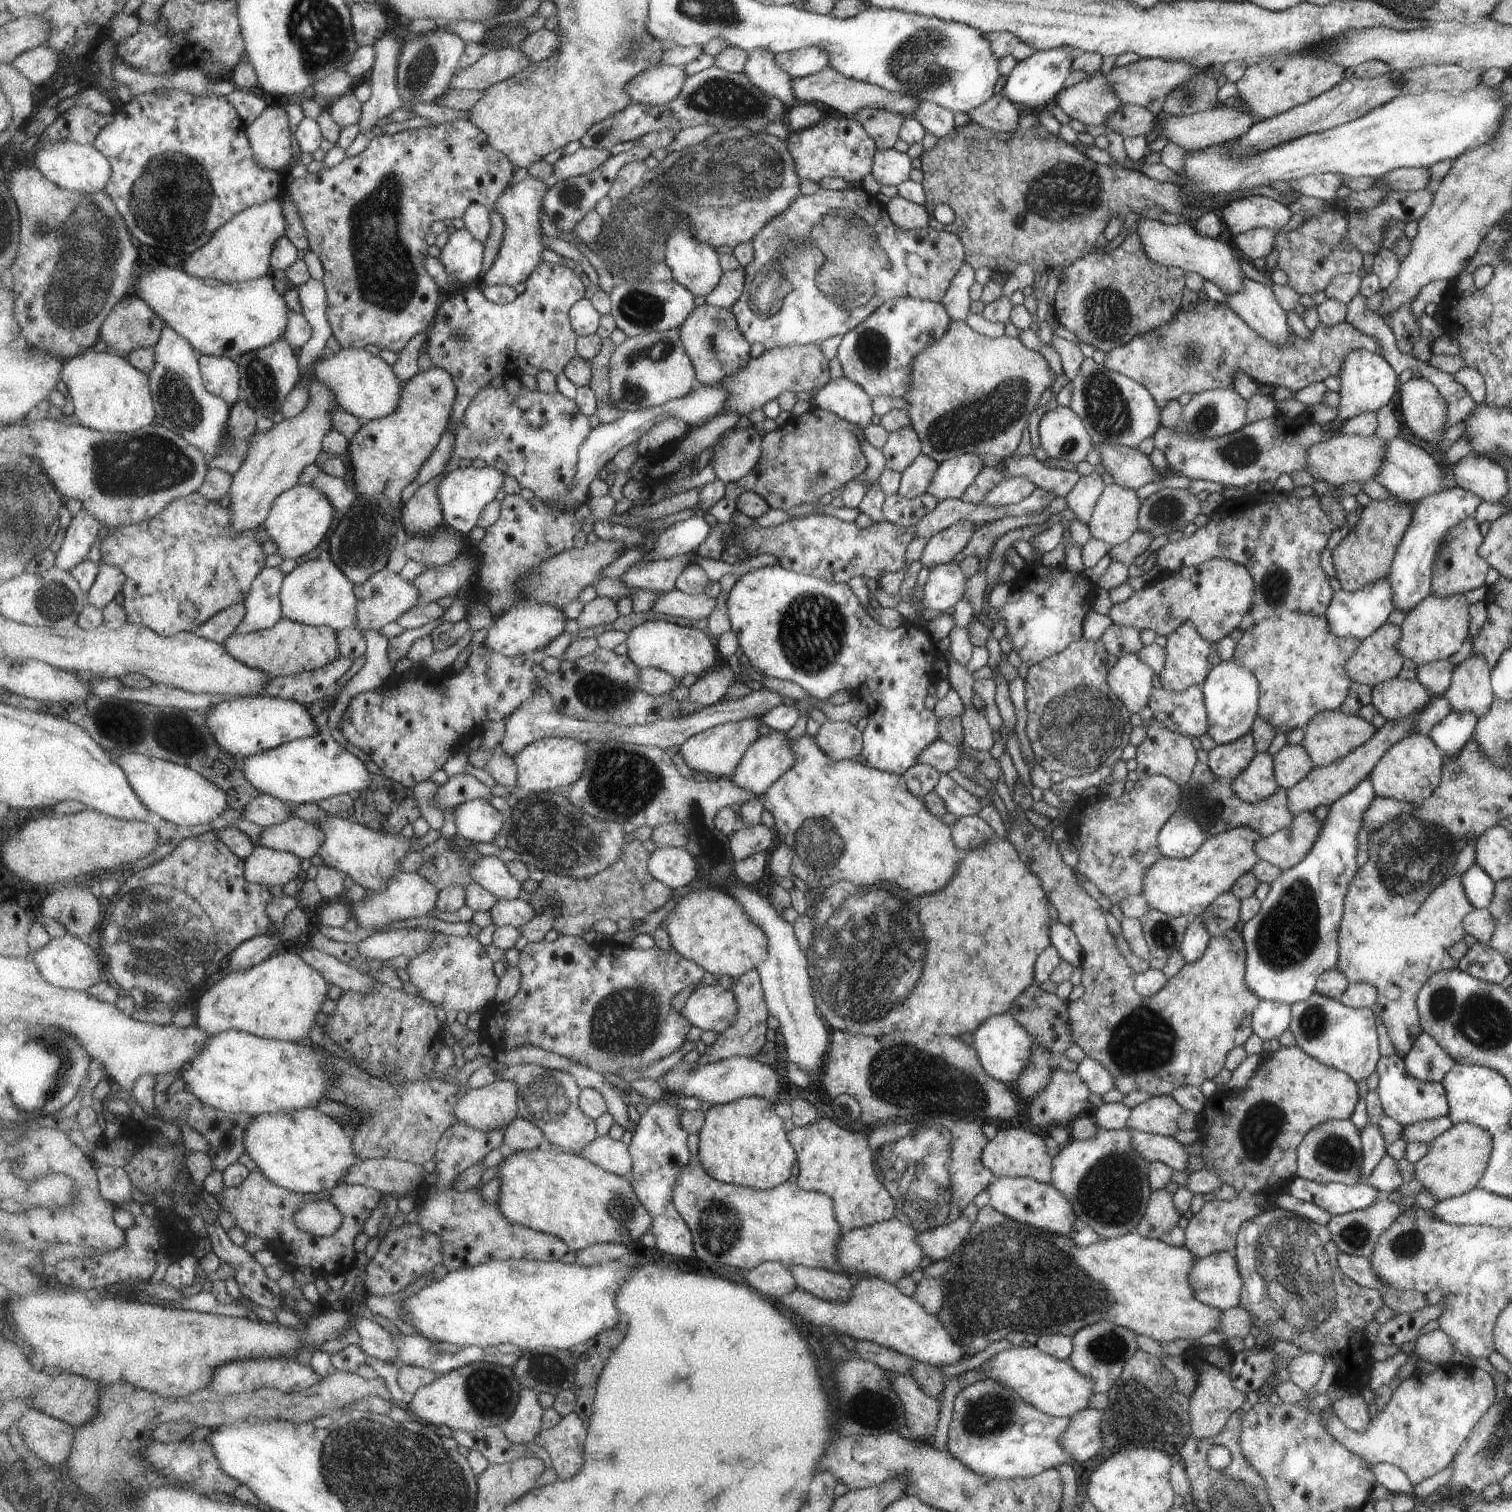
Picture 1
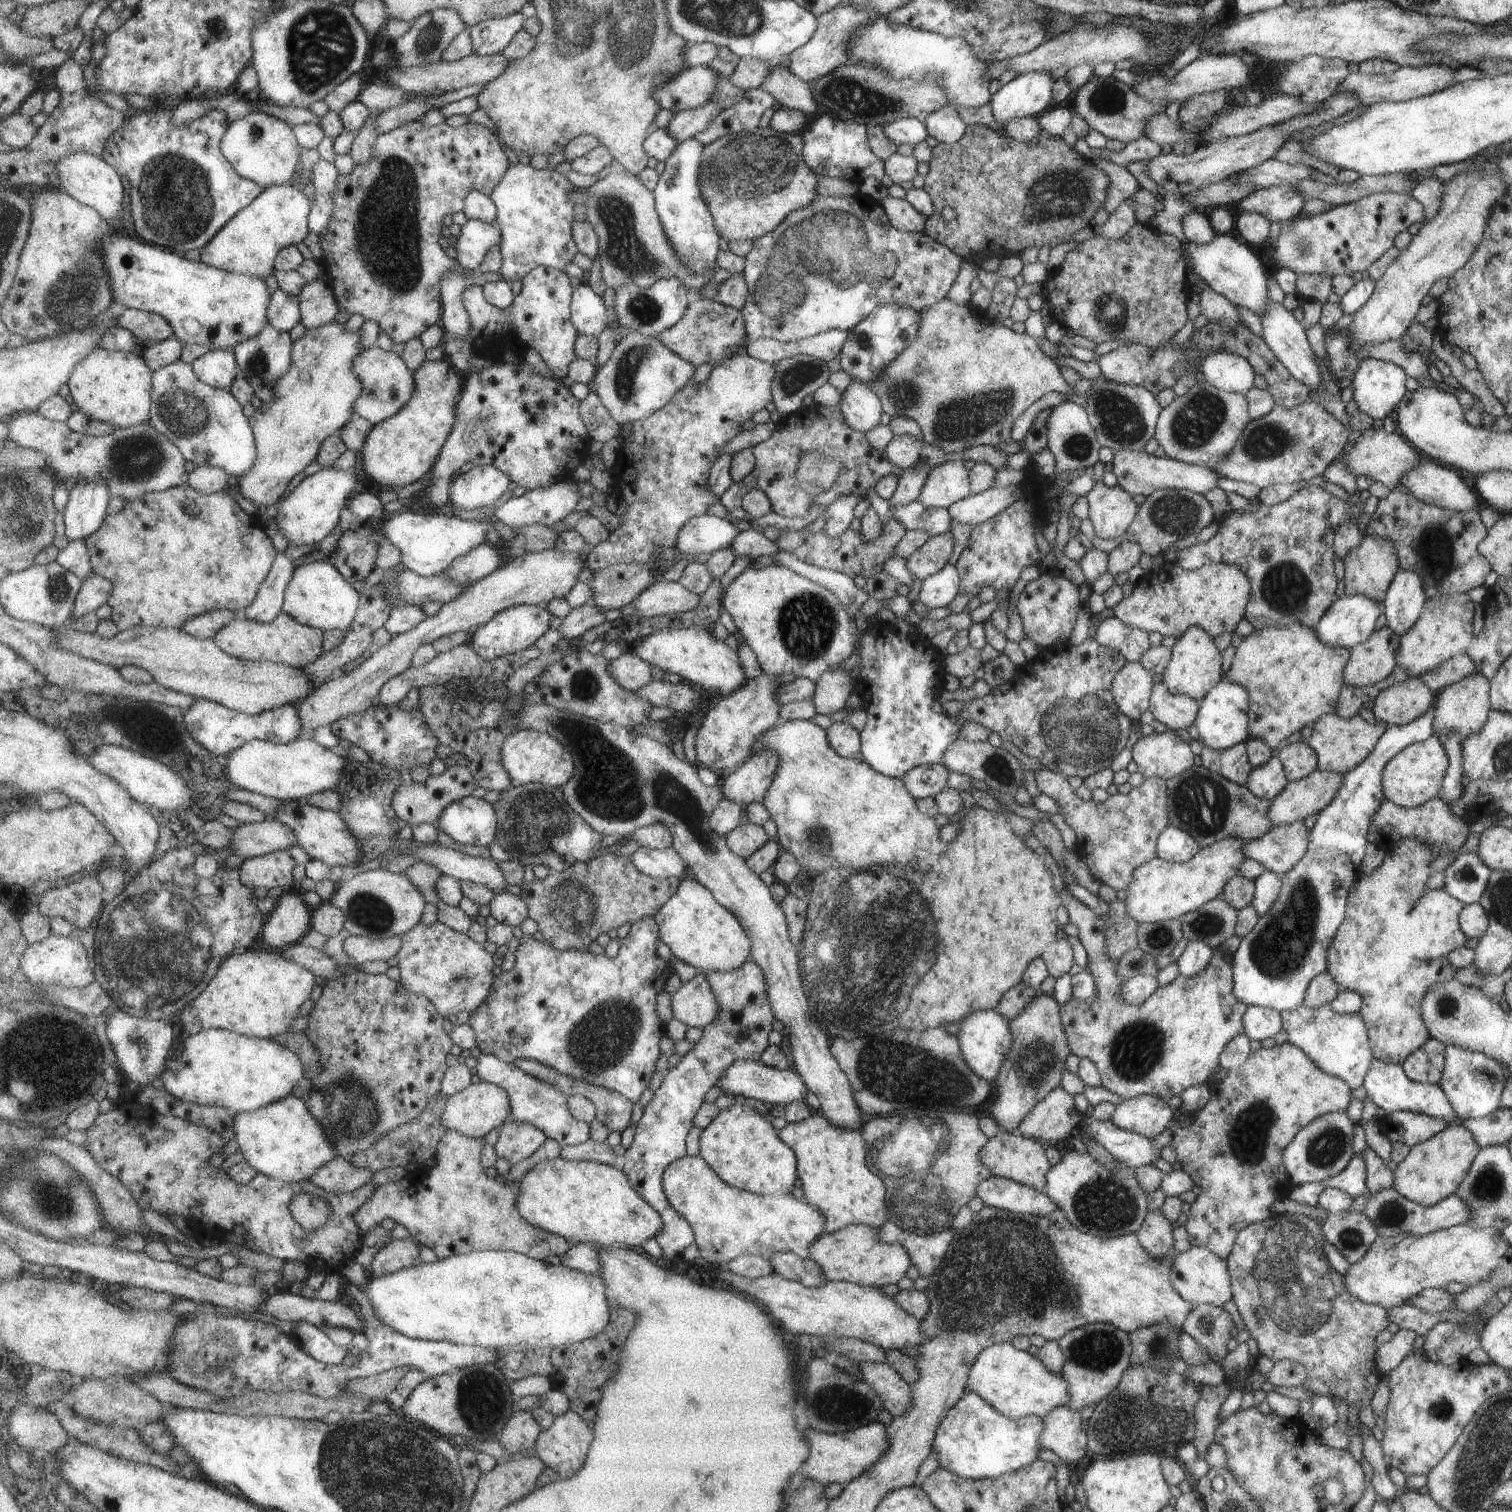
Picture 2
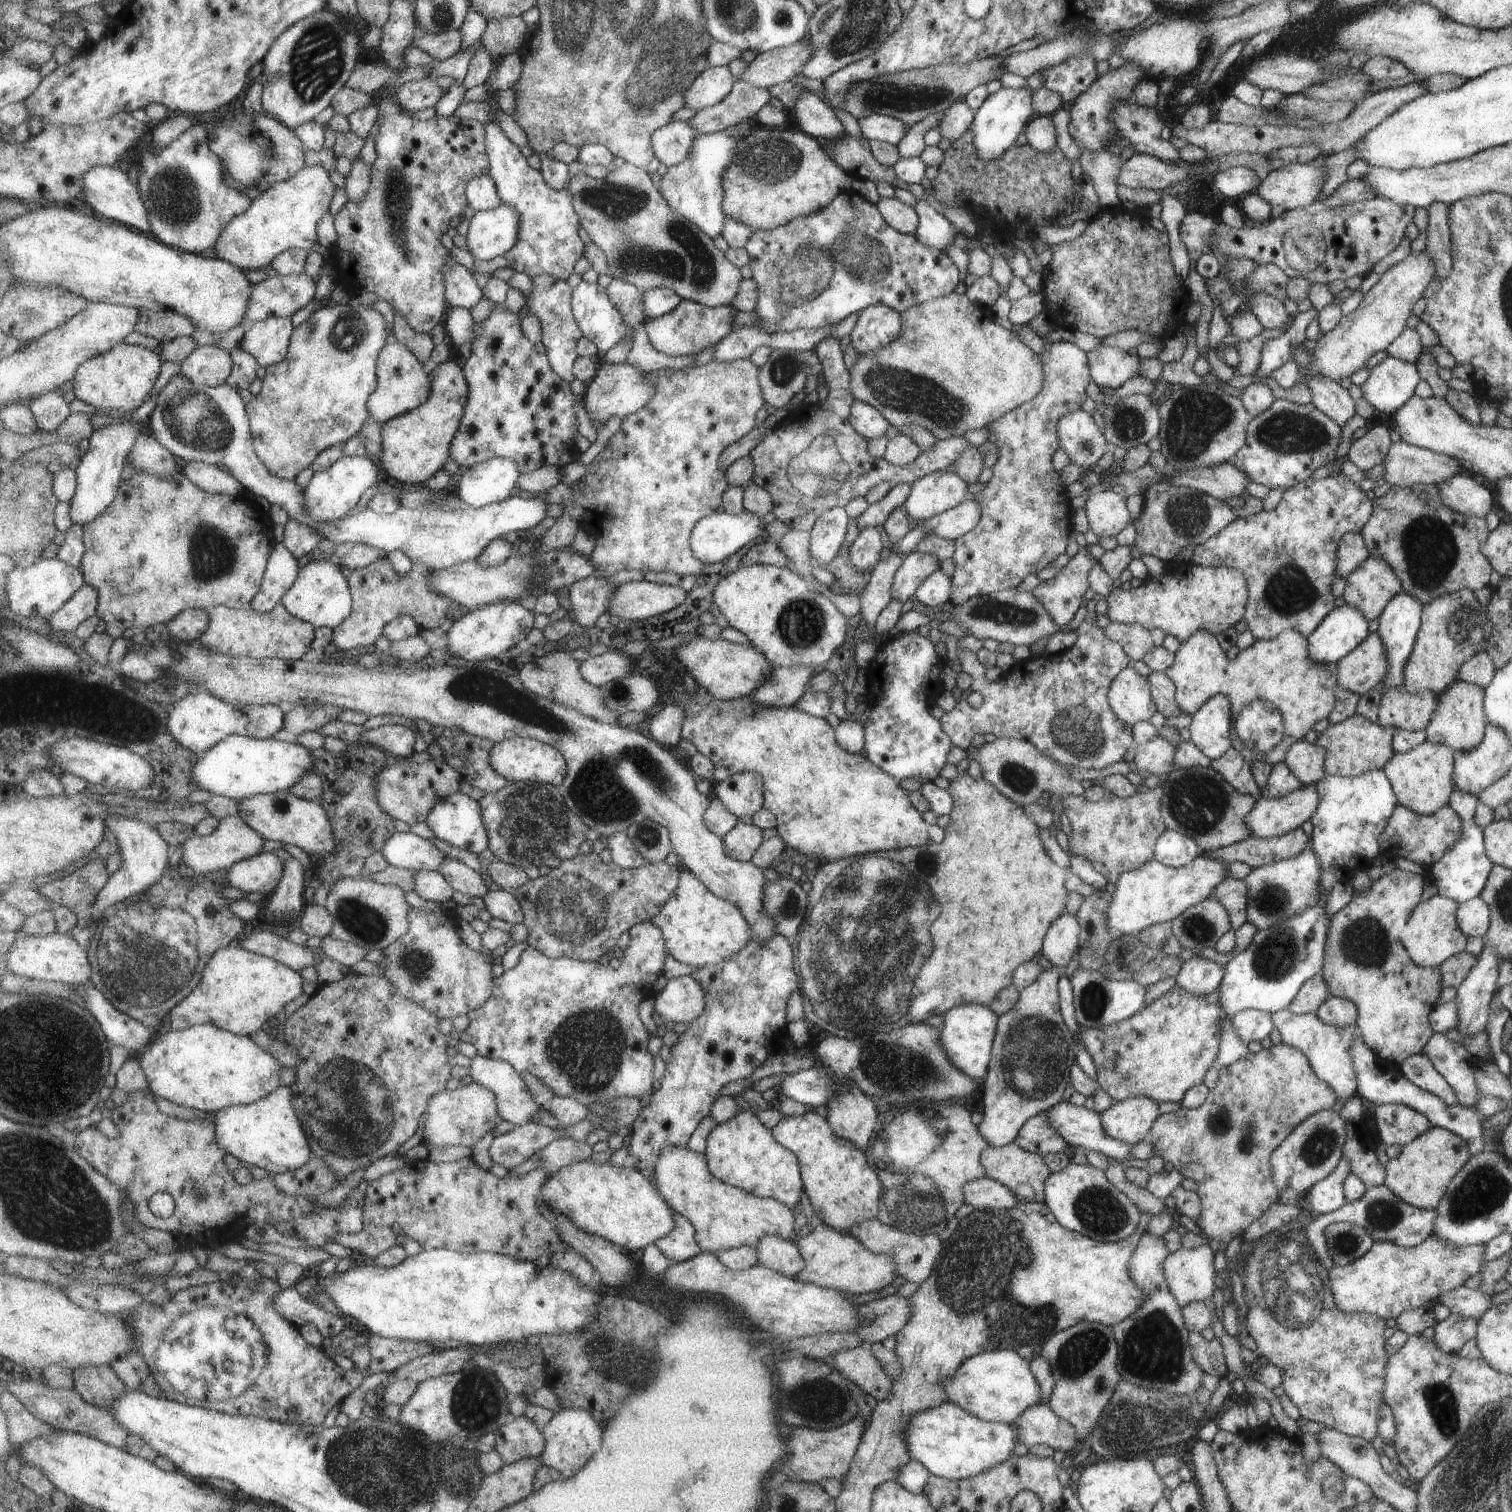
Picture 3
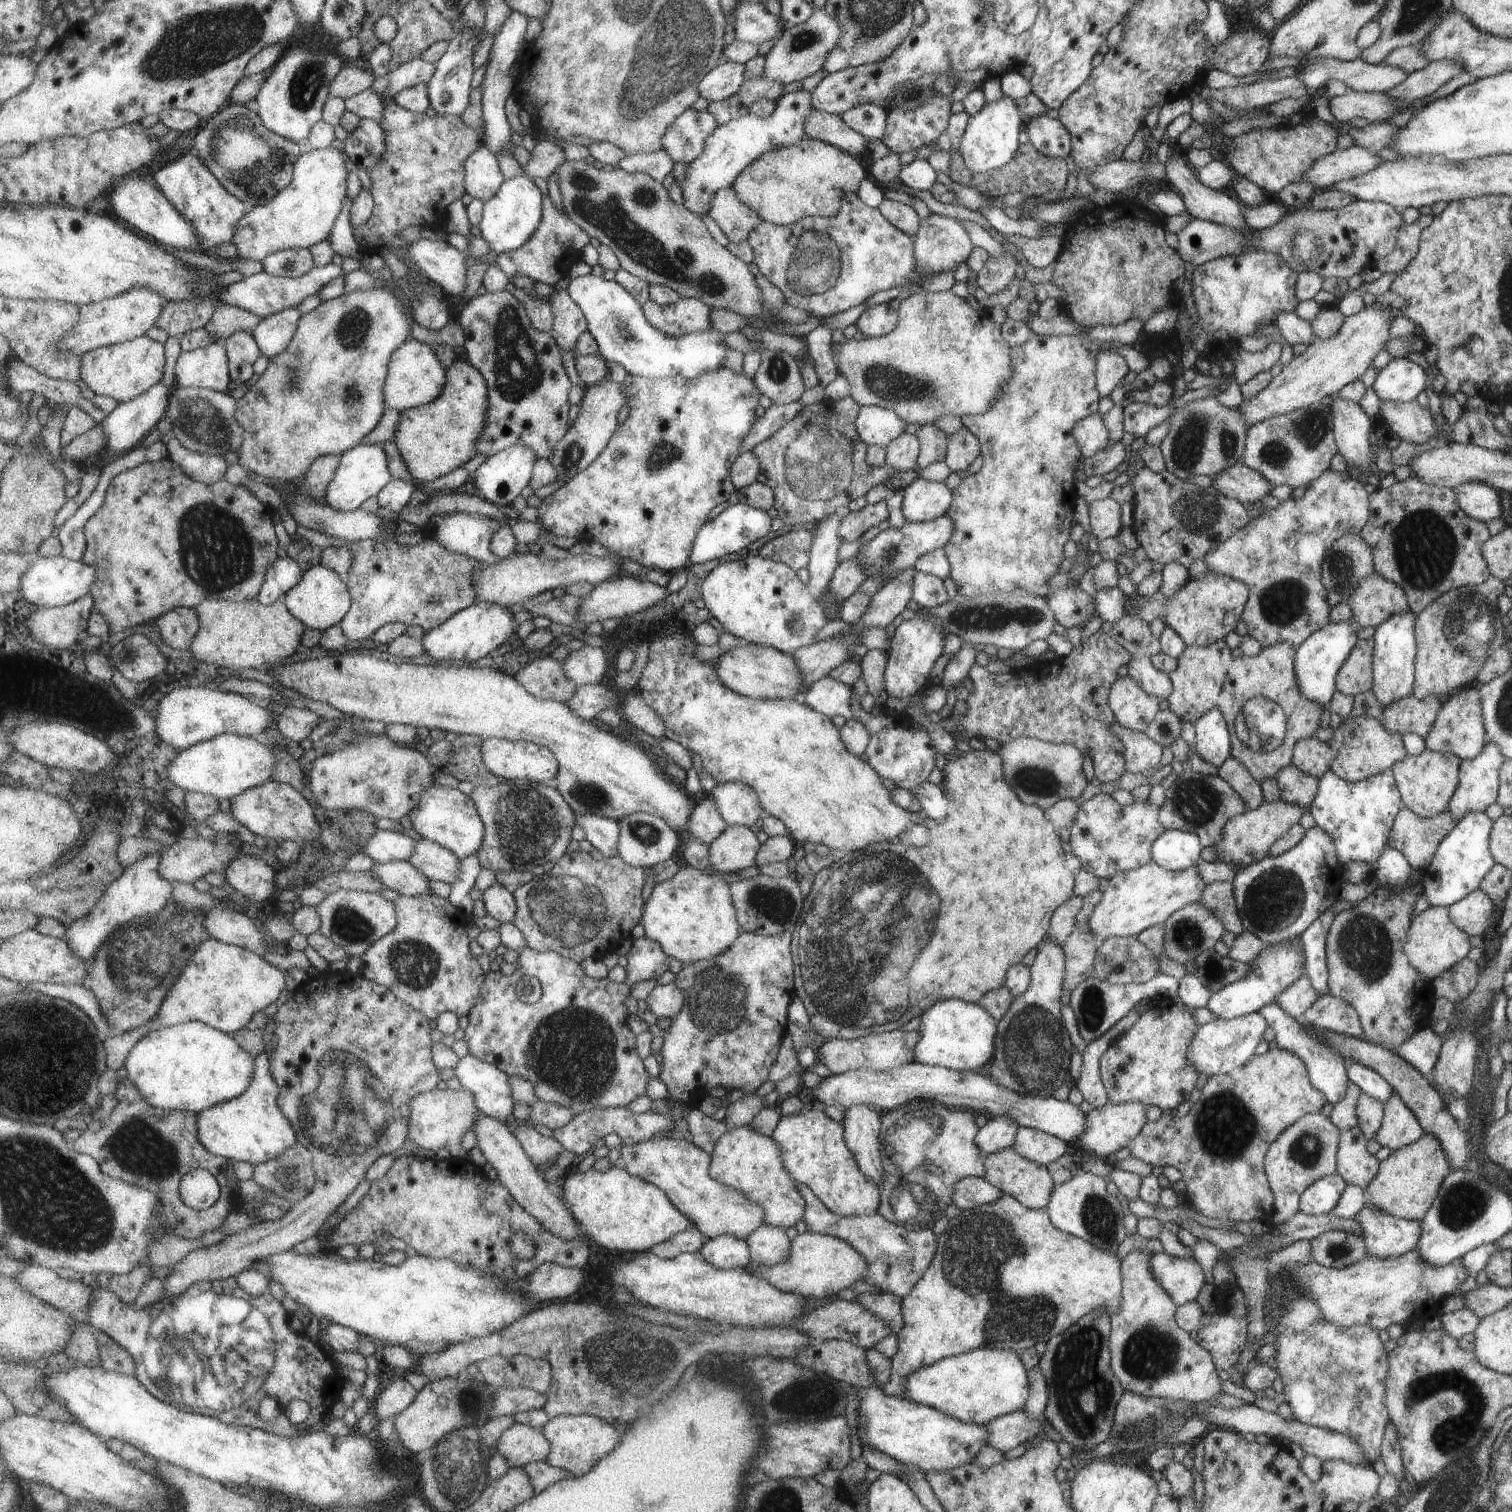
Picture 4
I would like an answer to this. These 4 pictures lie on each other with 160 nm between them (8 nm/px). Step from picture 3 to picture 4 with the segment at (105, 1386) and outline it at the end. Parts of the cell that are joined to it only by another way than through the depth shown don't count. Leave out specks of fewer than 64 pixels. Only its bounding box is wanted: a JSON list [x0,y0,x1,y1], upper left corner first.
[63,1322,101,1366]

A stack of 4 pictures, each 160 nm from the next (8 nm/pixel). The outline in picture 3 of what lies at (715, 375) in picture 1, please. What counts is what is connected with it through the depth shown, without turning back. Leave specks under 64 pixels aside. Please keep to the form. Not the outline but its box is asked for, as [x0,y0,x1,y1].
[644,299,737,356]

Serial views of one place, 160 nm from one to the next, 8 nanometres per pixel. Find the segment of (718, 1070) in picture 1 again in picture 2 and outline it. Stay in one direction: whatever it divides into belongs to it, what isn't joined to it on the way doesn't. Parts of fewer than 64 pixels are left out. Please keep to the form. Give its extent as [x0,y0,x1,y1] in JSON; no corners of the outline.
[718,1060,807,1107]

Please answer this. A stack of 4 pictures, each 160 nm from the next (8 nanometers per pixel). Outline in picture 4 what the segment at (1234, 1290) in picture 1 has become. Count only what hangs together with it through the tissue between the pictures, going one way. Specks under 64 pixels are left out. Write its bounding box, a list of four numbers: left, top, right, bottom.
[1150,1251,1207,1308]

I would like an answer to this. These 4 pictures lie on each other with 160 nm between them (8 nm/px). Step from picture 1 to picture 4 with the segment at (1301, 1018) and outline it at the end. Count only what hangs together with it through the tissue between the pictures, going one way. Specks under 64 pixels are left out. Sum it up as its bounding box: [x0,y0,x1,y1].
[1257,1002,1349,1105]

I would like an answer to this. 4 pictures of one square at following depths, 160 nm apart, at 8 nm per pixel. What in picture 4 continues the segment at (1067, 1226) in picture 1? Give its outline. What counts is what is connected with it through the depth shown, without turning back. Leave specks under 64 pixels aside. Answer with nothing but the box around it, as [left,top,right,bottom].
[951,1177,1001,1209]

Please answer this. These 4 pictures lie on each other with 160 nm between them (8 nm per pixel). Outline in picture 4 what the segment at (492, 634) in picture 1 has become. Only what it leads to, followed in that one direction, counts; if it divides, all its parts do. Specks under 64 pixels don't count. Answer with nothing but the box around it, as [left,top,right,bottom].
[421,602,518,664]

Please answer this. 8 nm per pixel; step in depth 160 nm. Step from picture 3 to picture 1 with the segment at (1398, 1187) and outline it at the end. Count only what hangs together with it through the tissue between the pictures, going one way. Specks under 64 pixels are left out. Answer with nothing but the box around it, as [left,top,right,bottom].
[1413,1123,1491,1201]

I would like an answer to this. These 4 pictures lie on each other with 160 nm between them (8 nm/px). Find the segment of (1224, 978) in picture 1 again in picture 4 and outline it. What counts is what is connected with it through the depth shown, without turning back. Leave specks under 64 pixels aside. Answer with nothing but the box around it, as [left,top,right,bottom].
[1099,998,1198,1112]

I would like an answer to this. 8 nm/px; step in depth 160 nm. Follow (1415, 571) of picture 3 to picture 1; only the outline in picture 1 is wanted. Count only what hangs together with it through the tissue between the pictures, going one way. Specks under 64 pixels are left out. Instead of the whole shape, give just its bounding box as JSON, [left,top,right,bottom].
[1430,516,1489,597]

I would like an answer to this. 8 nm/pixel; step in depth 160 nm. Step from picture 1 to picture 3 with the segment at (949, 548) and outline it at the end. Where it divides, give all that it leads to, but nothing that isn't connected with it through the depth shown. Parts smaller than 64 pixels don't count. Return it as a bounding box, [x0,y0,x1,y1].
[891,553,938,603]

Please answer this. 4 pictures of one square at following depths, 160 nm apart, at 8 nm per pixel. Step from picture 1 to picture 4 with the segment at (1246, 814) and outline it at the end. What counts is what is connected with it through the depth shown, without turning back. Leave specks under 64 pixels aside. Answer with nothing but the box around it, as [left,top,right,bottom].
[1158,768,1246,847]

